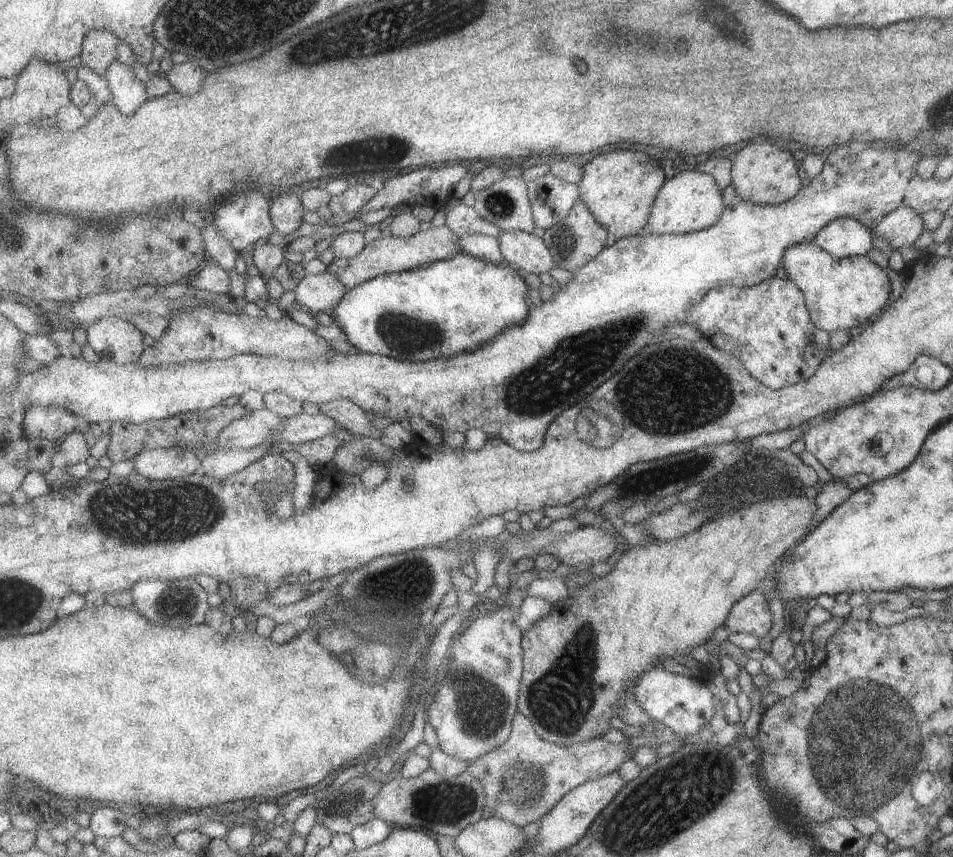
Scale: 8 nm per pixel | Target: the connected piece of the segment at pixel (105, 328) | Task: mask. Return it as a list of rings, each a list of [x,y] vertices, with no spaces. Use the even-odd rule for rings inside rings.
[[[106,317],[103,319],[96,320],[91,326],[86,327],[86,333],[88,334],[88,343],[90,346],[99,354],[102,361],[113,362],[119,365],[135,364],[140,363],[141,356],[147,348],[143,338],[144,333],[132,321],[122,320],[118,317]]]

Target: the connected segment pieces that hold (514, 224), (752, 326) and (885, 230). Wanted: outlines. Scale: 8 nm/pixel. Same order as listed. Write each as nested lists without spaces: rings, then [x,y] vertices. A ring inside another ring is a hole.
[[[507,177],[477,195],[475,207],[481,219],[502,231],[533,232],[536,227],[528,184],[521,177]]]
[[[772,277],[749,287],[725,285],[721,288],[713,288],[701,300],[693,302],[693,306],[685,312],[685,320],[680,324],[688,325],[701,338],[709,340],[709,344],[713,347],[737,358],[754,380],[771,390],[808,380],[817,370],[817,366],[820,366],[829,345],[829,334],[813,325],[805,305],[805,296],[788,277],[784,280]]]
[[[898,207],[893,212],[885,214],[873,229],[873,236],[883,236],[893,250],[912,245],[921,232],[923,222],[912,209]]]

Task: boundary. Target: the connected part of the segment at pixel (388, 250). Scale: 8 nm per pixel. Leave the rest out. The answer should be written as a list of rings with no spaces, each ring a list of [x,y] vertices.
[[[446,225],[443,227],[430,227],[420,231],[410,238],[399,238],[390,235],[385,238],[373,240],[361,254],[355,258],[335,258],[328,265],[327,272],[331,272],[346,289],[353,290],[369,280],[374,280],[381,275],[401,273],[423,267],[424,265],[448,260],[457,256],[462,251],[459,236]]]

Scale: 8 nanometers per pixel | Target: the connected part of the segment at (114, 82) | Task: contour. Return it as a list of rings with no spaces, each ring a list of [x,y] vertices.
[[[113,62],[107,70],[112,102],[123,114],[135,114],[147,100],[150,100],[146,82],[135,76],[133,66]]]

